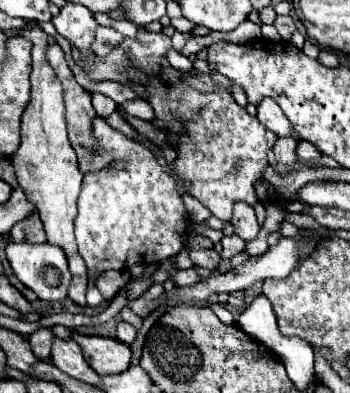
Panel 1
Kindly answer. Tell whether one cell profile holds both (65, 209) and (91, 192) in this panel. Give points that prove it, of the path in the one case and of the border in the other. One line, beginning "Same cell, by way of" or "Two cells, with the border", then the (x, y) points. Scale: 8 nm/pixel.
Two cells, with the border (83, 173), (80, 195), (77, 201), (75, 239), (78, 252), (86, 263), (87, 275), (90, 280)

